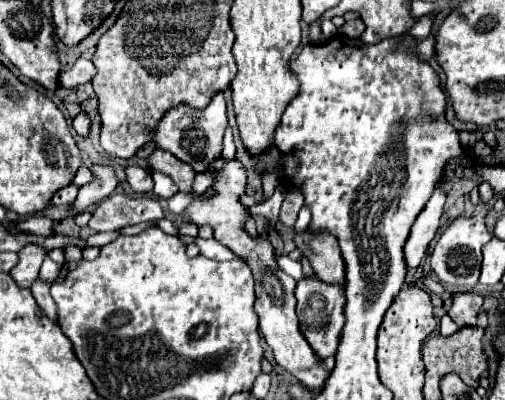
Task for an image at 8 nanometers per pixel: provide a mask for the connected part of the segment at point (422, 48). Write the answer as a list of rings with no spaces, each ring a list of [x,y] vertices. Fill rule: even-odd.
[[[430,34],[425,39],[417,39],[417,55],[419,55],[419,59],[421,61],[428,62],[434,53],[432,53],[432,49],[435,46],[434,37]]]

